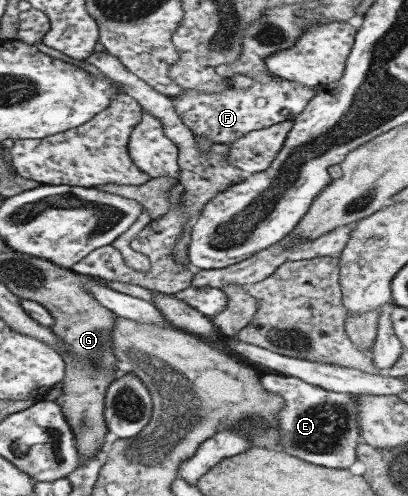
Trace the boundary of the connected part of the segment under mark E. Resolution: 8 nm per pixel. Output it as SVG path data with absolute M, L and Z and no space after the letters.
M263 372L260 379L270 394L283 397L283 408L277 415L280 424L282 451L288 455L335 470L348 470L358 459L358 445L362 441L358 425L358 400L354 394L328 391L296 377Z

